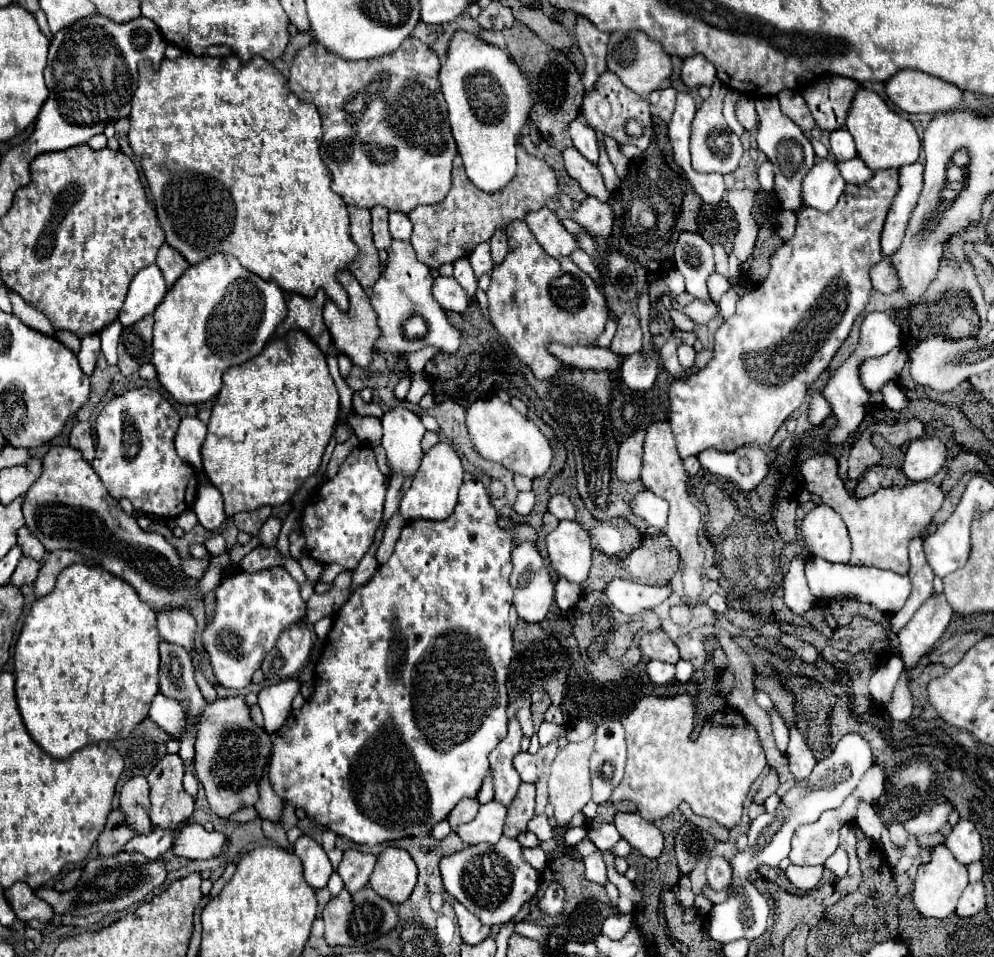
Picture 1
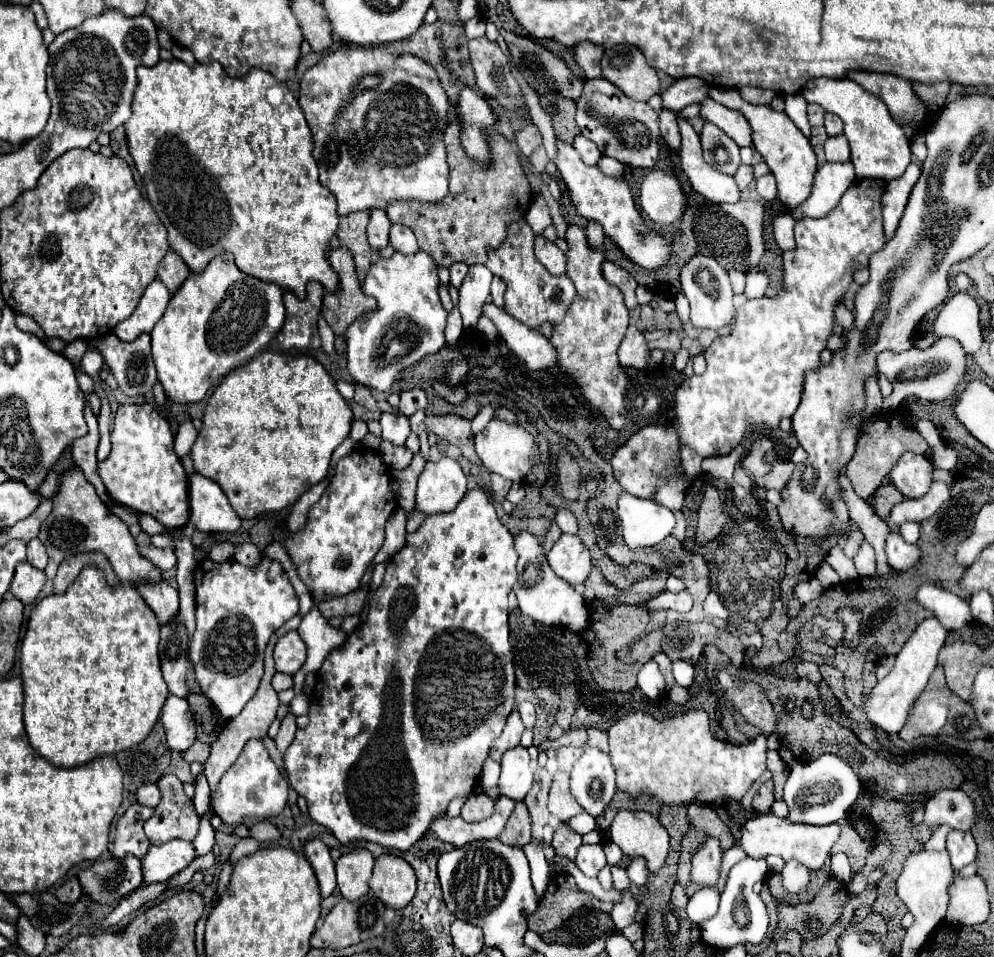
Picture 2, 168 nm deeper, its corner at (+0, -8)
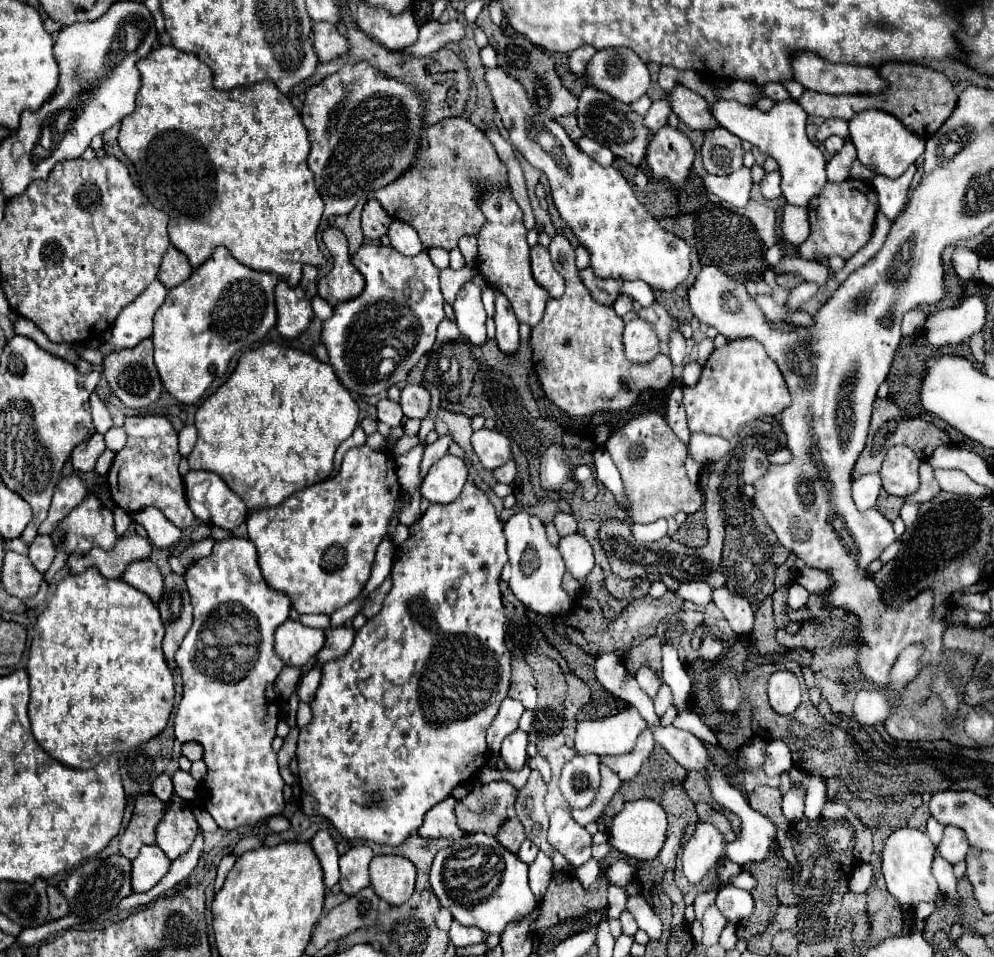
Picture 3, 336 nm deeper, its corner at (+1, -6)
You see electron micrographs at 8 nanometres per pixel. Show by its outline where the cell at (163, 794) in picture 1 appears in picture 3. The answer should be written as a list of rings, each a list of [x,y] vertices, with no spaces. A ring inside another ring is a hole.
[[[173,795],[163,823],[157,825],[157,845],[171,861],[183,855],[195,841],[197,821],[191,813],[191,803]]]

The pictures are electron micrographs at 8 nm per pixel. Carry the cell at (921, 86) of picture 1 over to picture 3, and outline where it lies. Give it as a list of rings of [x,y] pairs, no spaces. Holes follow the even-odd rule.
[[[811,51],[795,55],[795,79],[811,91],[843,95],[843,93],[877,93],[885,87],[883,79],[873,67],[851,65],[851,63],[827,63]]]

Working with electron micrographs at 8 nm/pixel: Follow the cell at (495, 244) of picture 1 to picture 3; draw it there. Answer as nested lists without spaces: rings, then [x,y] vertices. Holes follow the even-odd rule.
[[[495,293],[497,301],[495,301],[495,327],[497,327],[497,347],[505,353],[505,355],[513,355],[519,349],[519,321],[515,317],[515,313],[511,311],[511,305],[507,303],[507,299],[503,297],[503,293]]]

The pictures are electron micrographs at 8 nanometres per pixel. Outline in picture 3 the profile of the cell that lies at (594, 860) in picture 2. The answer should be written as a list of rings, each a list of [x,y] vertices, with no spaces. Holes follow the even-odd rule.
[[[557,809],[551,813],[547,841],[573,867],[591,859],[591,835],[571,817],[571,809]]]

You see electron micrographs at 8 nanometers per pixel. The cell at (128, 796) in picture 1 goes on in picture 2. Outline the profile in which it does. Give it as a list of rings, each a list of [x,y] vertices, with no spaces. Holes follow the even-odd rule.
[[[154,783],[150,785],[142,785],[138,791],[136,791],[136,801],[140,805],[146,805],[146,807],[156,807],[158,801],[160,801],[160,791]]]

